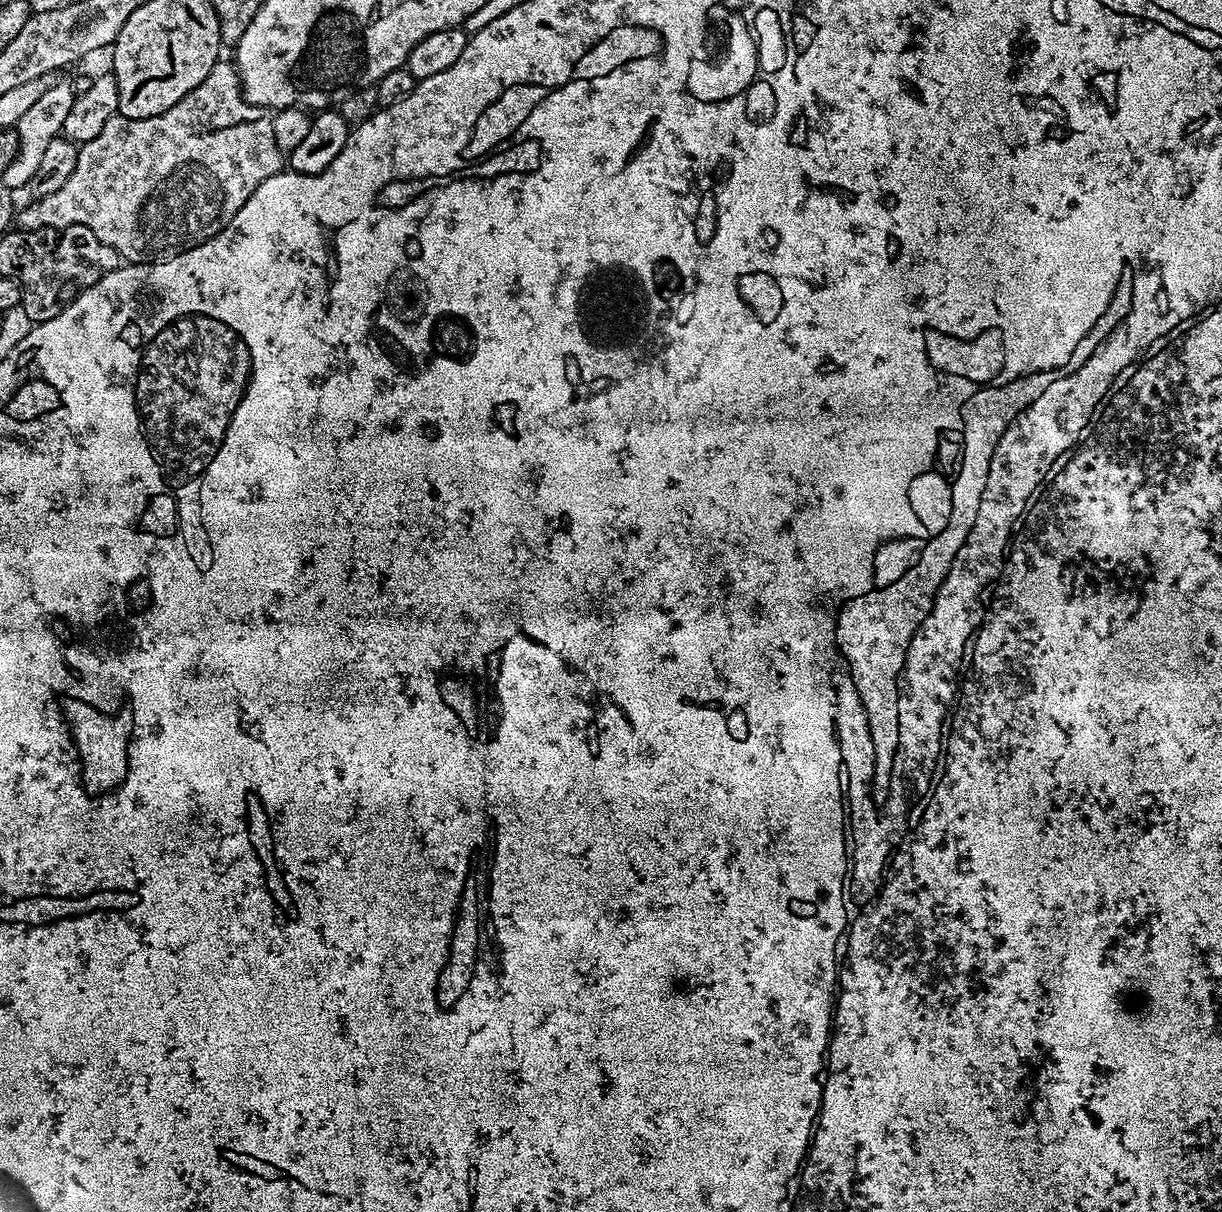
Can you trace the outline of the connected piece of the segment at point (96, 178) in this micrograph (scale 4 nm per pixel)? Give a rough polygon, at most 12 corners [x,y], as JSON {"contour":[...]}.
{"contour":[[235,63],[112,116],[19,227],[156,264],[286,164]]}

